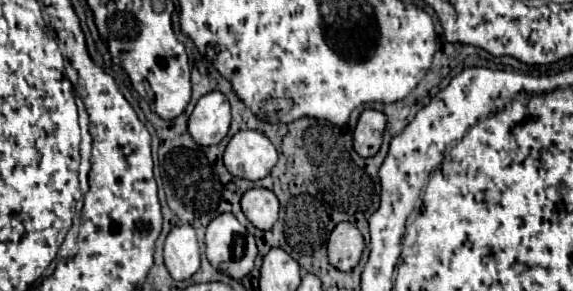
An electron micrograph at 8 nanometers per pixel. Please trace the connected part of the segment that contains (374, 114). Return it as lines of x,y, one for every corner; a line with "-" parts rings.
365,109
361,113
353,133
353,147
361,157
373,157
379,151
385,125
387,125
385,113
373,109

